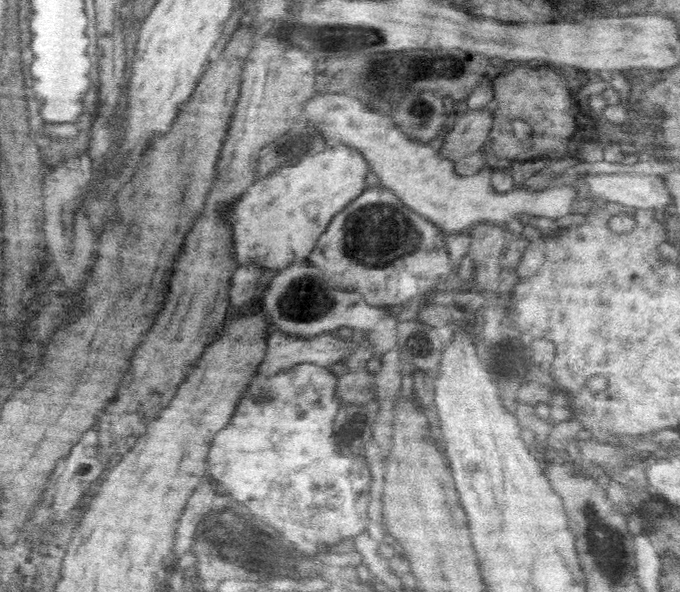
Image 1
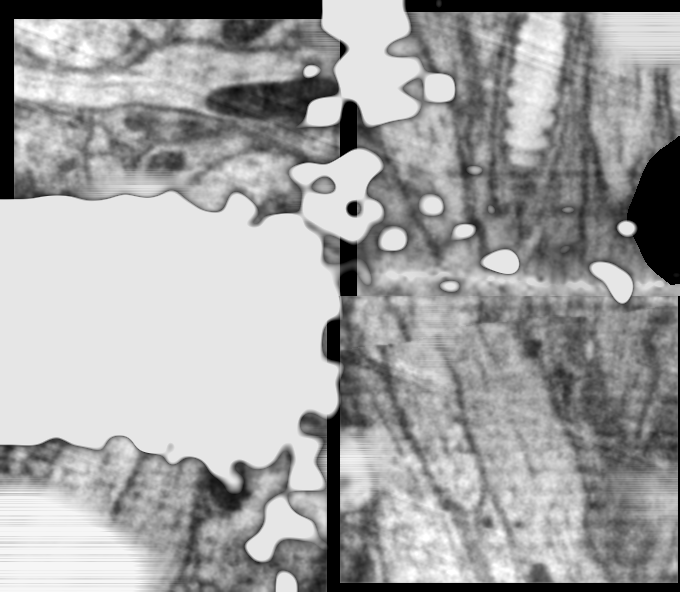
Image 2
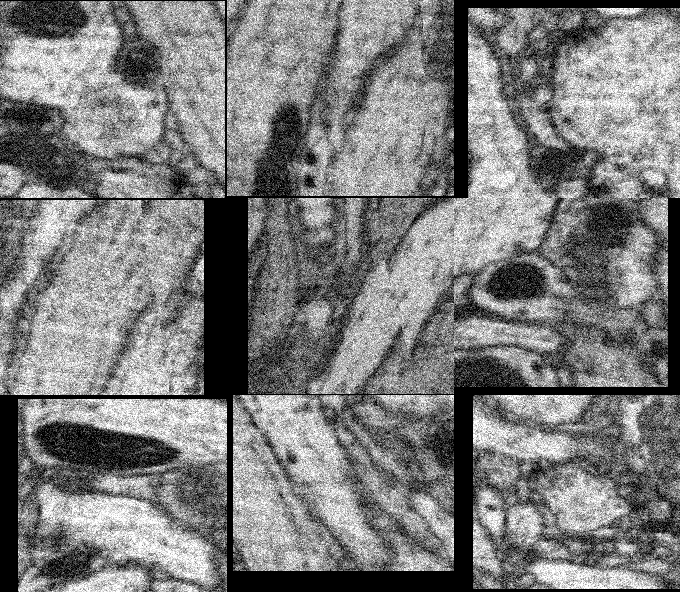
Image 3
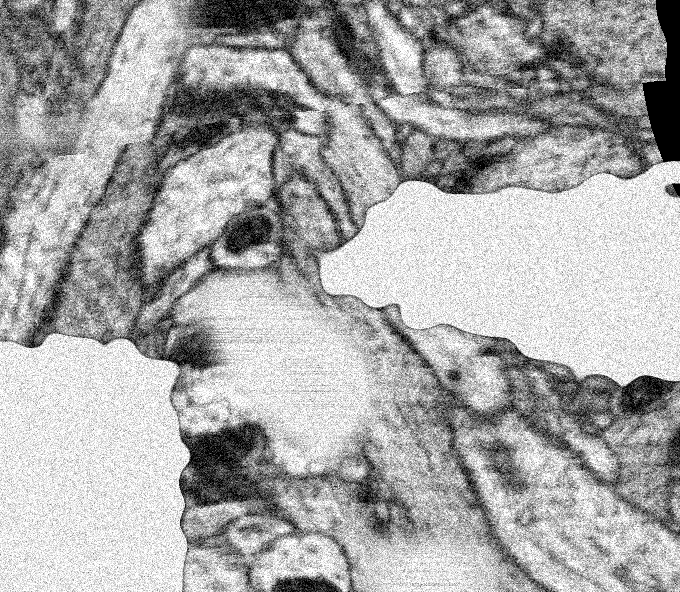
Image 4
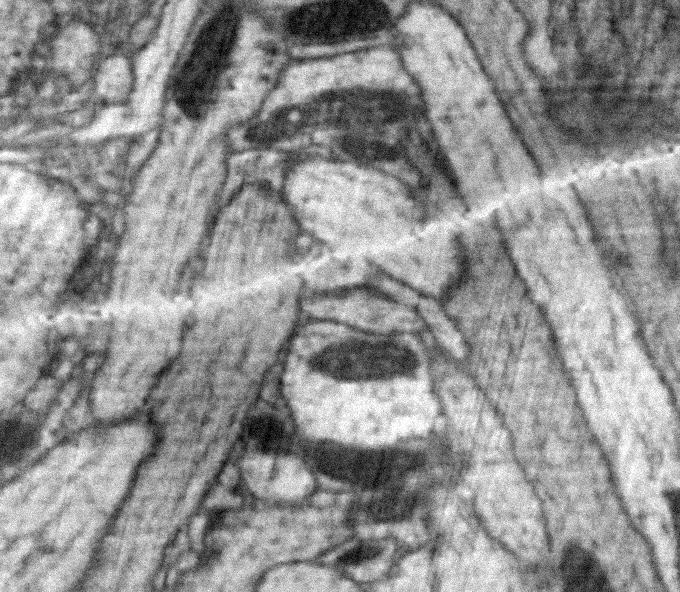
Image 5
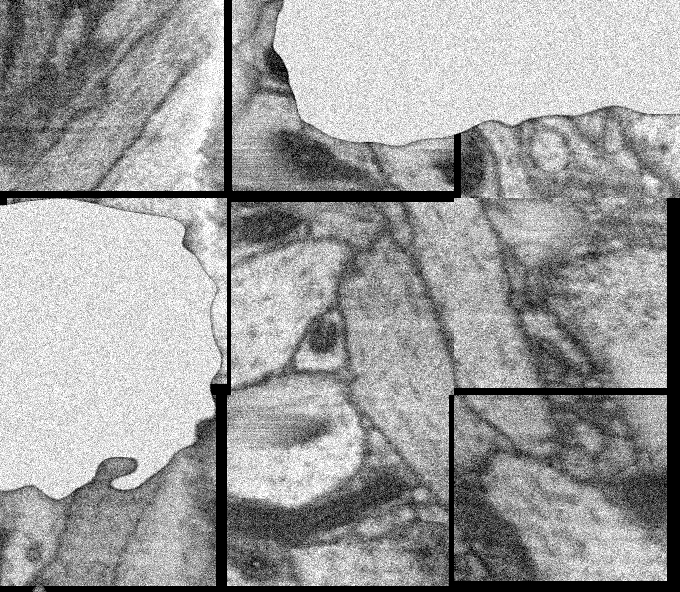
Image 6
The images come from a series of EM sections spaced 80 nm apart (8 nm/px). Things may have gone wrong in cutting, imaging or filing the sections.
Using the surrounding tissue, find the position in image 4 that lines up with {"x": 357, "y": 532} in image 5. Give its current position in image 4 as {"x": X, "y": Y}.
{"x": 243, "y": 508}

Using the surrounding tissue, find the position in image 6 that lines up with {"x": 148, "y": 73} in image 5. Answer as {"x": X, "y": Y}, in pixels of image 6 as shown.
{"x": 507, "y": 146}

